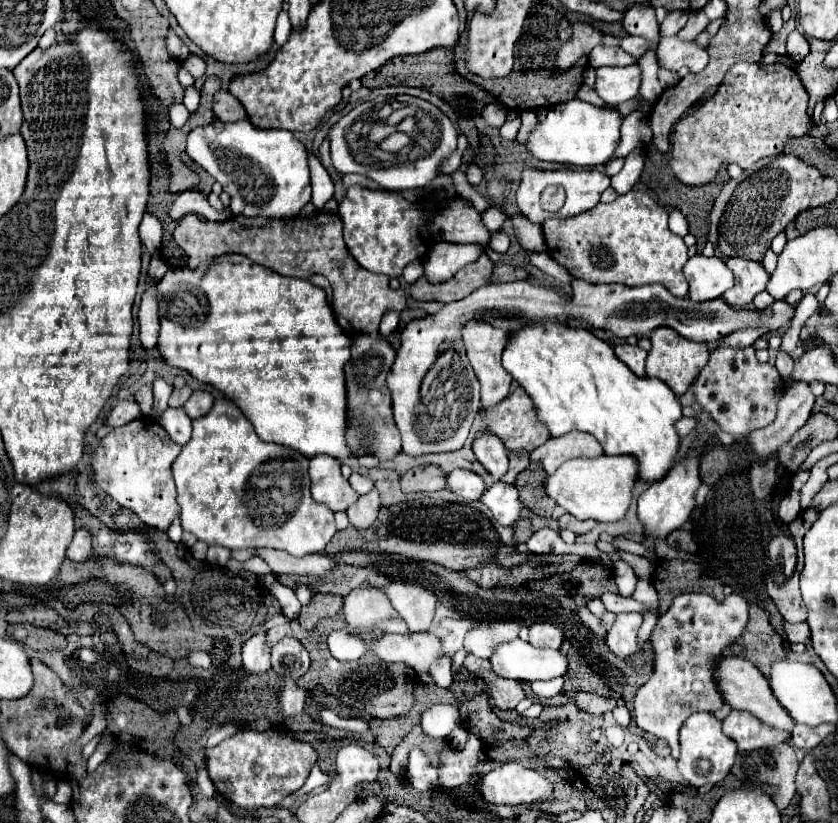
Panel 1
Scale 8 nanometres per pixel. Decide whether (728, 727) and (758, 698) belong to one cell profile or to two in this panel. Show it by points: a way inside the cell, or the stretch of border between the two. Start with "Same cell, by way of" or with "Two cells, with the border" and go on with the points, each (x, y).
Two cells, with the border (732, 708), (750, 711), (766, 726), (791, 735)

